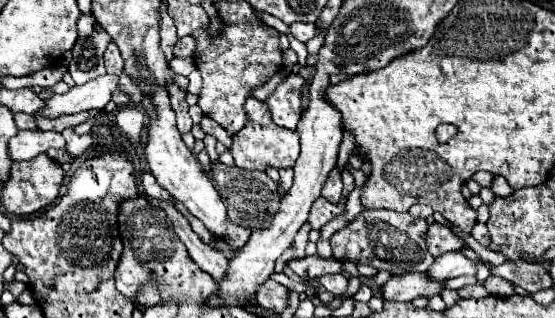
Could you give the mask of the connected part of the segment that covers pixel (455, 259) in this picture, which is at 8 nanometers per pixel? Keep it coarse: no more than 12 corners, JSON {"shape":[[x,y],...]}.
{"shape":[[443,253],[427,271],[435,281],[475,275],[477,263],[463,253]]}

